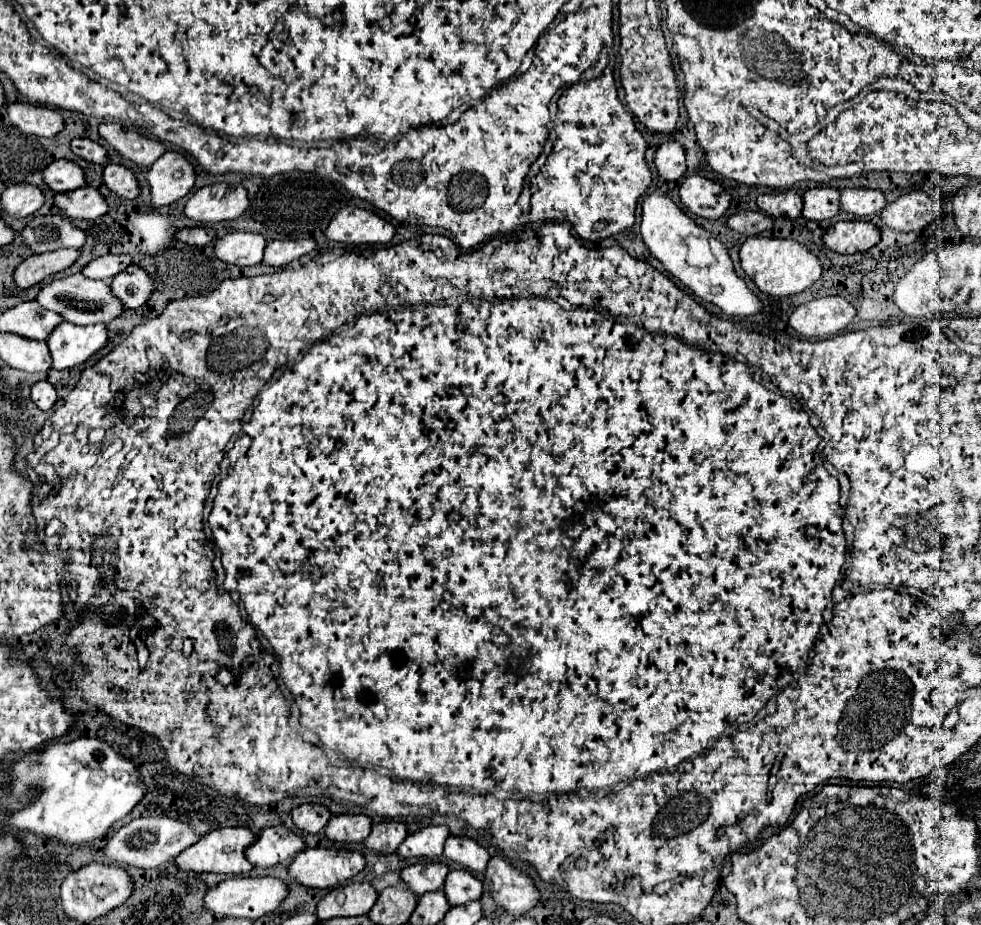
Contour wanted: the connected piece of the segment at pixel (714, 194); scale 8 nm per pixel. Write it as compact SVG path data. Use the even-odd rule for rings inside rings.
M699 174L687 176L683 180L679 188L679 196L681 196L681 202L695 216L709 218L709 220L721 218L731 206L731 194L727 194L727 190L721 184L709 178L703 178Z

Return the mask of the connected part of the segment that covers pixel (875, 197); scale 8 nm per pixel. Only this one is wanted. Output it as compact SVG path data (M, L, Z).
M845 188L841 190L841 210L853 214L855 218L873 216L885 206L885 194L881 190L869 188Z

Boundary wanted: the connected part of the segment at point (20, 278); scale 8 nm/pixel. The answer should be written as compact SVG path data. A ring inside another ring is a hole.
M75 248L33 254L33 256L25 258L19 264L19 268L15 270L15 282L19 284L19 288L31 288L31 286L43 282L47 276L53 276L53 274L69 268L73 262L77 262L79 256L81 256L81 252Z

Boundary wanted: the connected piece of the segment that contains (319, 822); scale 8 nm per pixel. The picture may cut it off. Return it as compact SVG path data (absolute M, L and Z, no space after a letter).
M301 804L291 812L291 816L299 830L317 834L329 822L331 812L327 806L321 806L321 804Z

